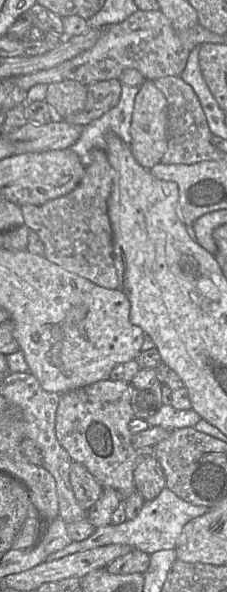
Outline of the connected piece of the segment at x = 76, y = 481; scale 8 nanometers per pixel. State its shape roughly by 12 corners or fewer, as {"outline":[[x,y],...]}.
{"outline":[[71,464],[70,483],[88,512],[103,486],[82,464]]}

